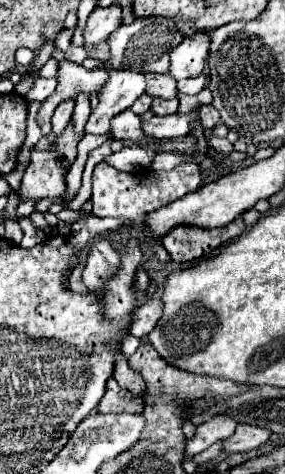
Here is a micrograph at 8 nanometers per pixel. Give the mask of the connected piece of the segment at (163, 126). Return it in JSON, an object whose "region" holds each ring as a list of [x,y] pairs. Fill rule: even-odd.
{"region":[[[194,109],[190,115],[166,115],[166,117],[158,117],[154,115],[148,121],[142,121],[142,131],[146,137],[154,137],[154,139],[172,139],[172,137],[184,137],[190,133],[190,123],[192,119],[198,117],[198,109]]]}

